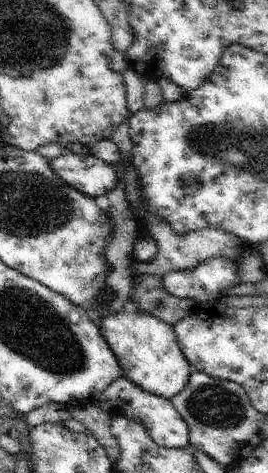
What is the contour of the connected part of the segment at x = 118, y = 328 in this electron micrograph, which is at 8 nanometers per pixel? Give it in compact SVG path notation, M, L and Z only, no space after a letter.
M127 309L124 313L106 315L101 322L101 332L117 357L123 376L143 391L170 400L187 385L193 368L179 348L175 329L167 322L143 311Z

